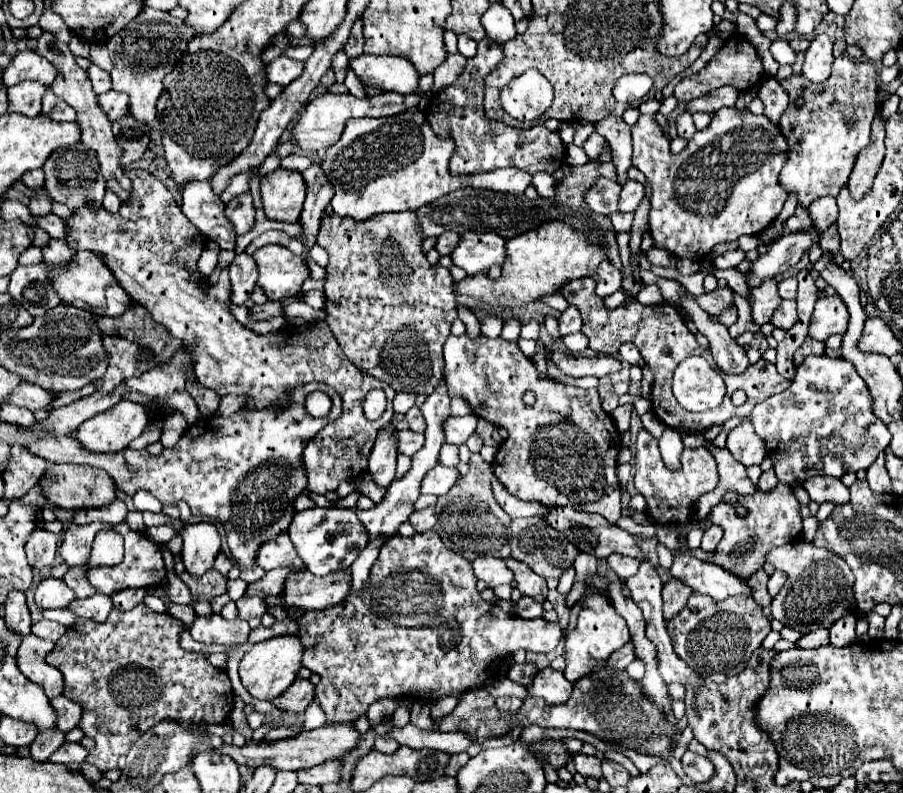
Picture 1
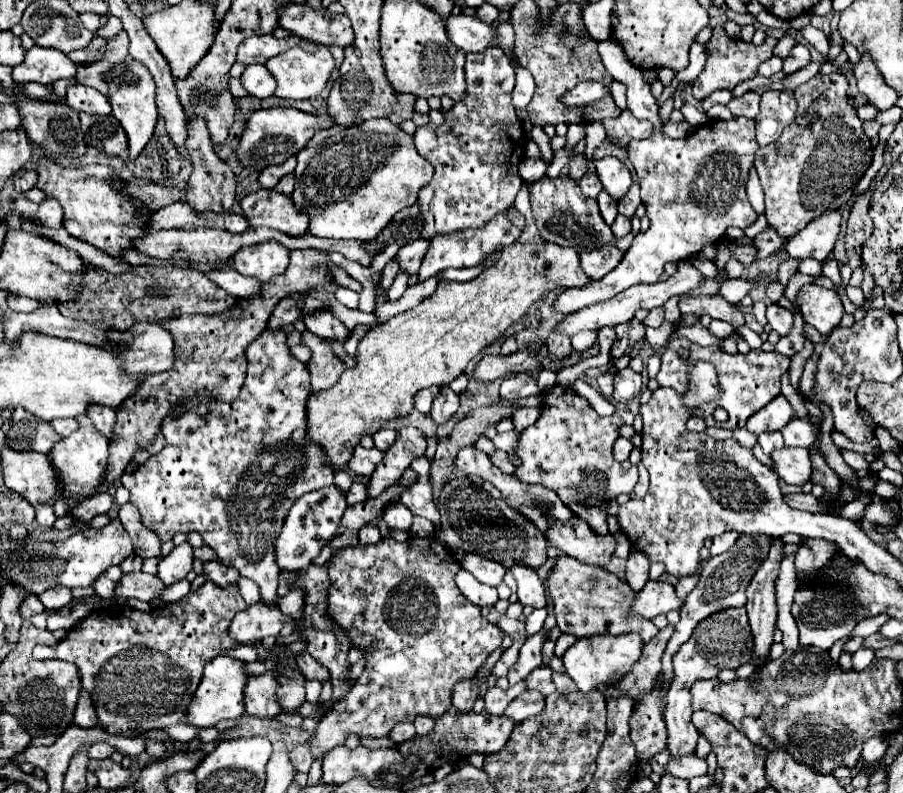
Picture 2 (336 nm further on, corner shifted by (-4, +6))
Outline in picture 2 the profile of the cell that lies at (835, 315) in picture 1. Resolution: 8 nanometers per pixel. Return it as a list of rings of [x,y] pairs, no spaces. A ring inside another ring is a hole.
[[[803,285],[797,295],[797,307],[807,323],[811,323],[823,337],[827,337],[843,317],[843,303],[833,289],[819,285]]]

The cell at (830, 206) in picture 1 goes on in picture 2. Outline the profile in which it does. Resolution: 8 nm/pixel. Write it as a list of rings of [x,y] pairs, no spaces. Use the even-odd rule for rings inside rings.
[[[827,211],[819,219],[811,221],[799,235],[785,243],[785,251],[791,259],[807,259],[813,257],[817,261],[825,261],[833,251],[833,245],[839,235],[841,211]]]

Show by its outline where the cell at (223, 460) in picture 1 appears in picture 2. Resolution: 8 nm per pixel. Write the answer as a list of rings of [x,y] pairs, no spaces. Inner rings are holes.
[[[263,331],[253,343],[249,343],[249,347],[245,349],[245,357],[247,357],[247,375],[245,375],[245,381],[243,381],[243,387],[241,387],[241,393],[231,401],[231,403],[225,403],[221,399],[209,399],[207,403],[199,403],[199,405],[179,405],[175,407],[175,411],[171,411],[169,419],[167,419],[167,431],[169,431],[169,437],[167,437],[167,443],[165,447],[161,449],[161,453],[149,457],[143,465],[137,467],[135,473],[129,473],[129,475],[123,475],[123,487],[129,489],[131,493],[131,503],[141,511],[143,515],[143,523],[153,529],[161,541],[171,541],[177,533],[191,533],[191,531],[197,531],[205,543],[217,553],[217,557],[223,561],[223,563],[229,563],[229,567],[235,567],[241,577],[247,577],[251,581],[255,581],[259,585],[259,591],[261,591],[261,603],[267,603],[267,605],[273,605],[279,601],[277,597],[277,577],[279,577],[279,567],[275,563],[275,539],[283,527],[283,521],[291,509],[291,505],[301,497],[305,495],[307,491],[315,491],[315,489],[321,489],[321,487],[327,487],[333,483],[333,469],[327,465],[327,459],[325,459],[325,453],[319,445],[311,443],[307,439],[307,417],[305,417],[305,405],[307,405],[307,395],[311,395],[311,383],[309,383],[309,375],[307,375],[307,365],[305,363],[299,363],[293,355],[291,355],[291,349],[287,347],[287,333],[285,331]]]

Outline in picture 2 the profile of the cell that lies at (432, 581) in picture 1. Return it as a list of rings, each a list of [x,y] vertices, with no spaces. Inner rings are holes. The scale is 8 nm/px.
[[[411,537],[403,543],[389,539],[377,545],[345,547],[327,563],[327,569],[331,579],[329,615],[349,633],[353,647],[365,649],[367,667],[351,691],[315,727],[311,737],[313,759],[343,745],[343,737],[351,733],[357,737],[387,737],[399,721],[413,721],[417,715],[439,719],[451,707],[453,685],[461,679],[471,679],[503,641],[501,629],[485,621],[479,607],[457,589],[453,577],[459,571],[459,563],[435,537]]]

